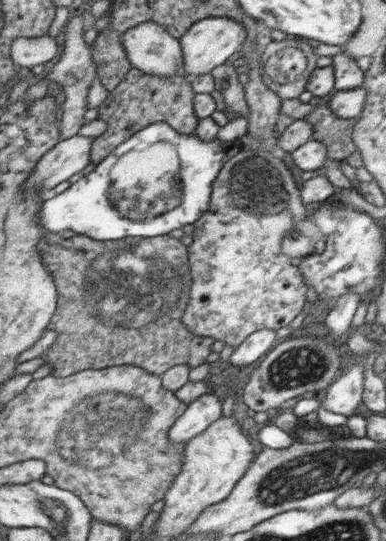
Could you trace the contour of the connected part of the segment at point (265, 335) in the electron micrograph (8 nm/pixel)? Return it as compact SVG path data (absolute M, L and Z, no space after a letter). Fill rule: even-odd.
M271 329L255 331L231 352L229 358L231 366L240 367L253 363L271 349L274 339L276 339L275 333Z

